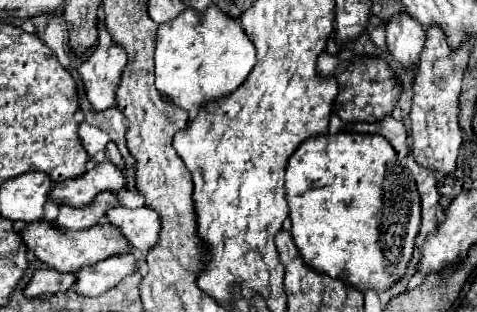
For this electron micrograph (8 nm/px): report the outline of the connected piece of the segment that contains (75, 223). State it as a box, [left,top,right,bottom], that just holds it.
[54,193,118,229]

